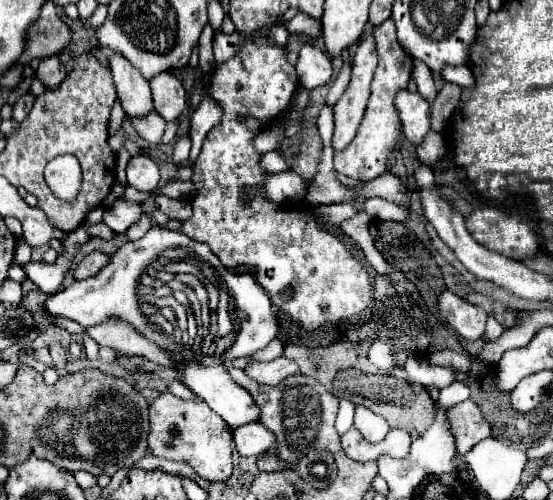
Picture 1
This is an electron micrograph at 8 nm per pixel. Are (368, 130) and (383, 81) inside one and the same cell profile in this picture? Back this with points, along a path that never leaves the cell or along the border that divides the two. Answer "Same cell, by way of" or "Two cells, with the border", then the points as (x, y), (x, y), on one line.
Same cell, by way of (380, 119)

